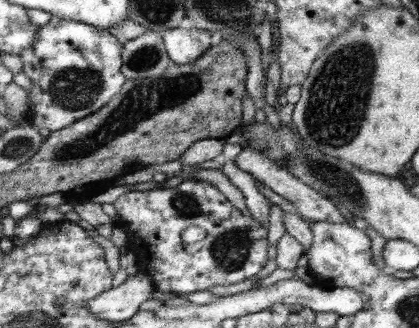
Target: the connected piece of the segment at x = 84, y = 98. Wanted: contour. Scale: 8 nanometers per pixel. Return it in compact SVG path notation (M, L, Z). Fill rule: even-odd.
M52 16L51 20L38 30L32 48L19 54L24 62L23 72L32 80L29 91L30 110L25 115L36 129L47 128L51 133L67 128L74 122L96 113L120 93L128 77L123 73L123 48L121 42L107 30L101 30L83 22Z

